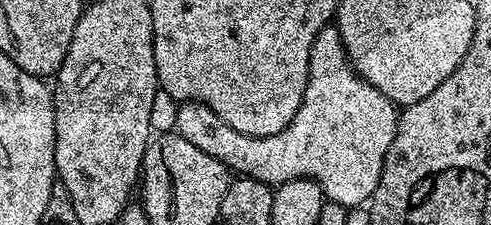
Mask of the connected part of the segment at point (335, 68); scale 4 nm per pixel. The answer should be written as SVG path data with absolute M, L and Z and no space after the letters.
M328 24L316 32L316 40L312 40L312 52L308 56L308 80L304 88L304 100L300 108L296 108L296 116L280 132L272 136L248 136L244 132L236 132L212 108L203 102L184 102L177 107L178 115L174 118L173 129L188 144L196 144L200 152L208 152L208 156L216 156L226 169L238 176L255 178L261 182L281 184L297 178L310 178L320 184L325 201L344 204L346 207L360 206L369 203L376 192L376 184L380 184L380 172L384 168L384 160L388 156L388 148L392 148L392 140L398 131L399 107L394 105L388 96L384 96L372 84L368 84L354 71L354 67L346 60L346 49L340 40L337 25Z

